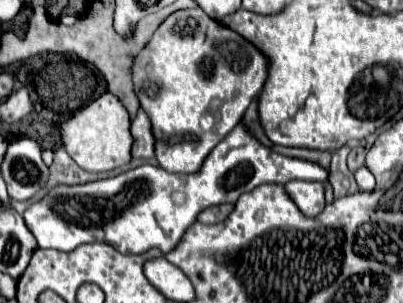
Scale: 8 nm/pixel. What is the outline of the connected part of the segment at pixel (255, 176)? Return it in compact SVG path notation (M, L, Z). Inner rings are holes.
M240 122L226 138L222 144L218 144L212 152L210 158L202 164L202 168L196 174L172 174L166 172L160 166L152 164L142 164L134 170L122 172L114 178L106 180L96 180L80 186L56 186L52 192L48 192L40 202L32 204L24 212L24 222L28 230L34 234L38 248L54 248L62 252L70 252L80 244L86 242L104 242L114 246L122 254L144 254L150 248L160 248L162 252L174 250L174 246L182 240L190 224L196 222L198 214L206 210L208 206L224 204L224 202L236 202L240 194L254 190L260 184L286 184L290 180L318 180L324 182L328 178L326 170L308 160L298 160L298 158L288 158L278 152L268 152L268 148L258 142L248 126Z

